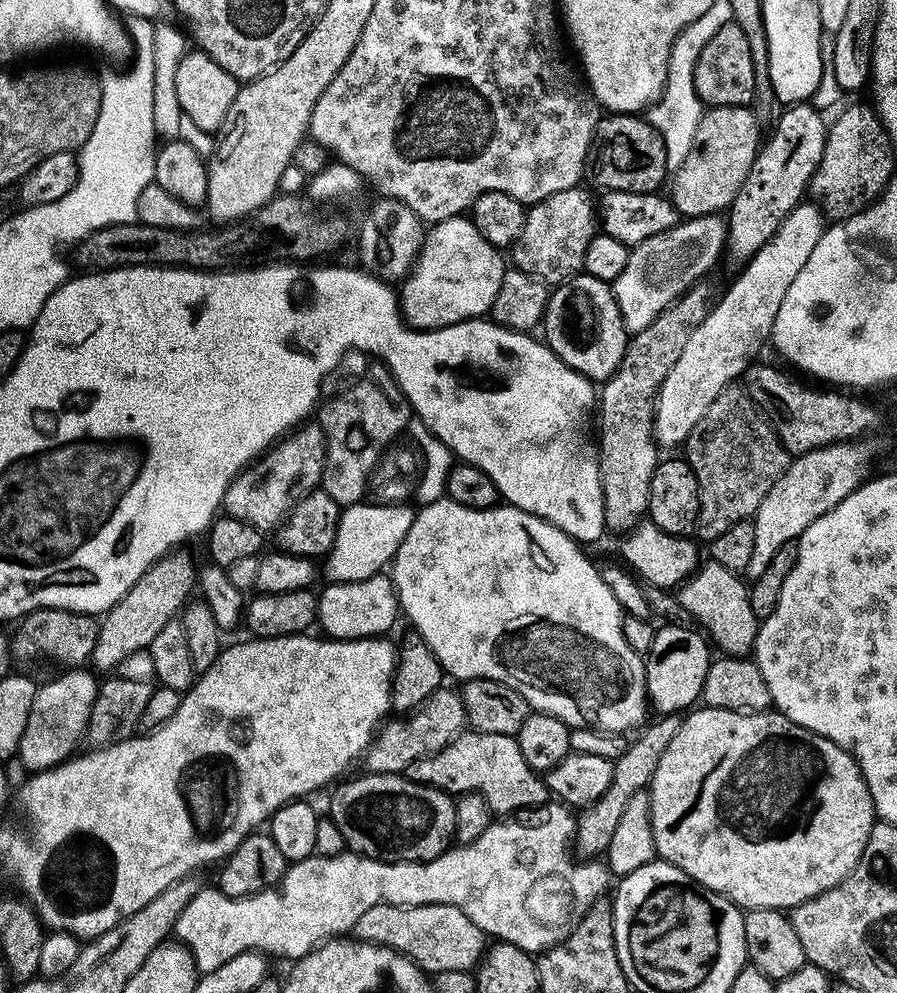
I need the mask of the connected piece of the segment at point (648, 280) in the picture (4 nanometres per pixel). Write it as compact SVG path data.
M719 208L701 216L680 218L674 228L647 235L636 245L627 249L626 262L614 283L630 325L645 326L655 322L659 317L664 317L665 313L677 309L684 300L695 299L698 292L703 293L711 285L730 250L732 241L731 231L726 230L726 216L724 220L724 215L726 215L725 209Z

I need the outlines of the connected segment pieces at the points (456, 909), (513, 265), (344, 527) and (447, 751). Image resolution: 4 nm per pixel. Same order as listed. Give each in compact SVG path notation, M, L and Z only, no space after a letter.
M383 904L378 906L362 922L363 927L379 940L400 945L423 961L437 974L445 972L475 972L493 955L494 937L485 930L466 910L457 904L434 906L402 906Z
M564 188L541 200L533 200L524 209L518 234L506 246L506 264L518 274L526 274L546 286L559 286L577 275L584 250L594 235L594 204L580 188Z
M363 501L347 505L337 517L333 539L326 554L329 581L362 581L387 567L399 553L399 548L408 536L415 517L416 513L409 503L383 508L367 506Z
M461 730L457 732L456 735L449 738L442 747L438 750L434 750L434 754L426 754L414 762L414 769L416 768L415 775L419 777L419 779L442 784L444 787L453 790L479 788L481 791L488 794L489 798L496 804L497 809L504 814L512 814L508 812L520 812L523 808L540 808L543 804L550 803L552 799L557 799L558 794L554 790L554 786L550 786L550 782L546 782L543 771L540 771L538 768L536 770L534 767L536 766L532 763L531 757L515 735L507 736L506 734L490 734L489 732L473 732L471 730Z

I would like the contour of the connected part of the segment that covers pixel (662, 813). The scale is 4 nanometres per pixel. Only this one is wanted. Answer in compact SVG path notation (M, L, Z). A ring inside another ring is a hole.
M700 706L695 709L696 712L680 729L675 733L674 731L669 735L666 746L662 750L662 754L658 758L658 762L654 766L654 774L648 779L647 794L648 805L650 806L650 836L652 842L652 851L663 863L669 864L671 868L678 869L683 876L687 876L689 880L693 880L695 884L700 884L704 888L714 890L718 894L722 894L726 899L732 901L737 906L743 906L745 909L751 910L753 908L771 908L773 906L787 906L793 904L796 900L806 898L835 884L836 881L841 880L844 875L856 865L857 860L865 855L866 845L868 843L868 833L870 825L874 819L872 815L872 803L868 797L868 791L864 785L864 779L860 773L860 766L857 764L855 758L850 754L850 750L846 750L844 746L834 738L830 738L821 732L810 730L806 726L800 726L794 722L793 719L783 716L781 714L753 714L751 712L735 712L733 708L713 708L711 706Z

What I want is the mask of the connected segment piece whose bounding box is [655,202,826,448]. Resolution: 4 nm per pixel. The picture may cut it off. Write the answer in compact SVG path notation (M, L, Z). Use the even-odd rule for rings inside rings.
M806 202L797 203L779 226L777 234L774 234L774 237L770 238L765 246L762 246L761 252L753 259L745 274L739 278L735 288L732 288L725 300L709 309L706 312L706 318L693 327L676 367L672 370L671 376L667 378L667 384L661 392L661 400L659 400L655 411L655 433L665 448L672 448L683 441L685 443L696 430L700 421L707 416L709 409L725 393L727 384L737 381L742 370L753 363L757 357L755 355L767 338L769 340L775 329L778 310L781 309L781 304L785 300L790 286L799 271L803 266L806 266L807 259L814 252L814 247L824 236L825 231L818 208L810 206Z

